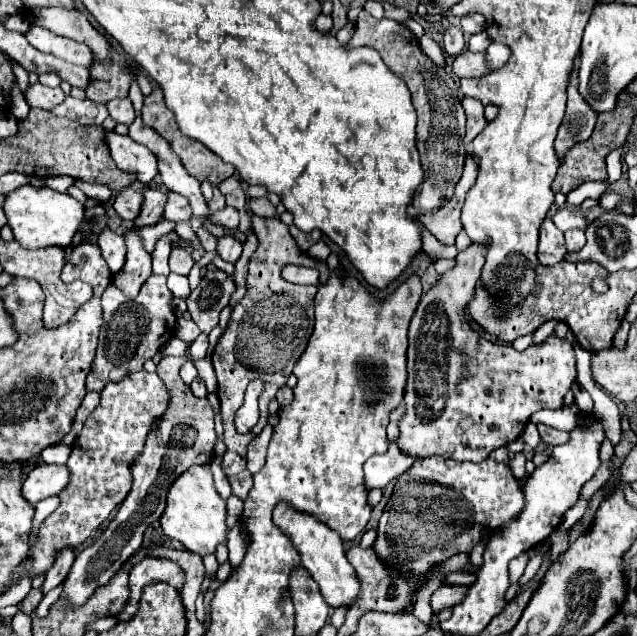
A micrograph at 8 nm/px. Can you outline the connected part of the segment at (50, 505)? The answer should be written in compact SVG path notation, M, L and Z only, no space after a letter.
M50 496L44 500L40 500L38 504L36 504L36 514L34 514L34 524L32 524L32 532L30 532L30 538L28 538L28 544L30 544L30 548L34 548L36 546L36 542L38 542L38 530L40 530L40 526L42 526L42 522L56 510L56 506L60 504L60 500L58 500L58 496Z

